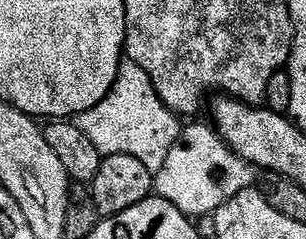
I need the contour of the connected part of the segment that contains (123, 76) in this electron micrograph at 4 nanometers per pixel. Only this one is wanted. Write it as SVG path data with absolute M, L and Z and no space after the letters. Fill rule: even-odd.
M124 59L113 82L110 94L97 106L85 110L77 117L79 129L97 146L103 157L129 155L143 162L147 170L157 173L165 166L169 150L183 133L184 125L172 108L161 100L149 74L132 60ZM180 123L180 124L179 124Z

